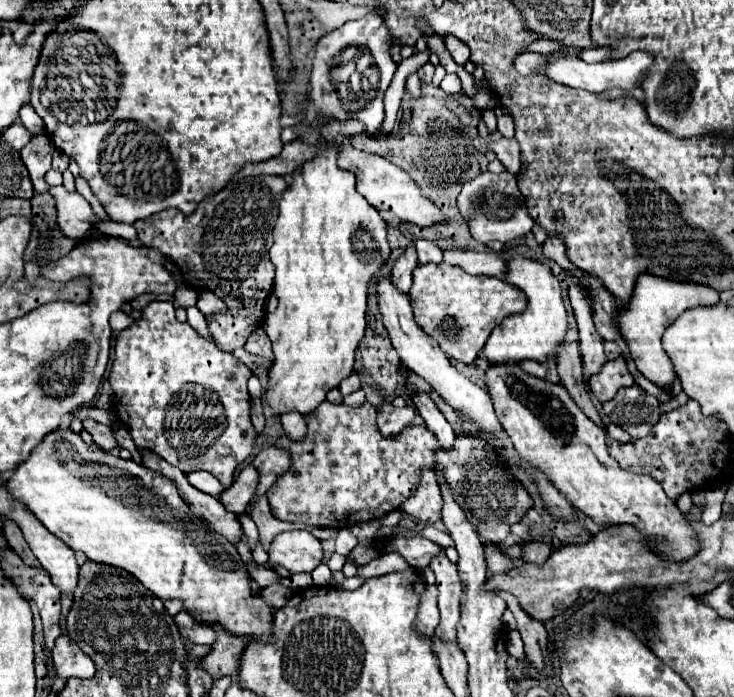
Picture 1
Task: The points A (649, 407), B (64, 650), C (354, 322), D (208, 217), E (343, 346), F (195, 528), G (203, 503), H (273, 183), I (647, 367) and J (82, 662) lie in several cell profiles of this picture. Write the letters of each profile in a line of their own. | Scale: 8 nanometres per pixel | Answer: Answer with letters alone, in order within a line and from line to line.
A
B J
C E
D H
F
G
I

